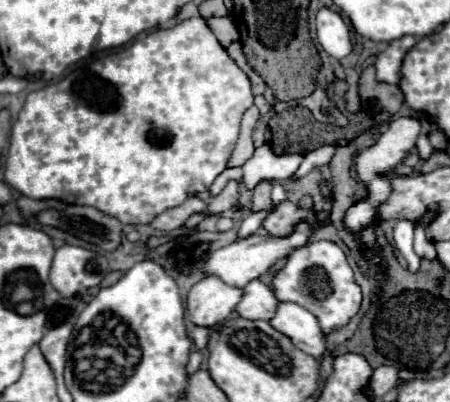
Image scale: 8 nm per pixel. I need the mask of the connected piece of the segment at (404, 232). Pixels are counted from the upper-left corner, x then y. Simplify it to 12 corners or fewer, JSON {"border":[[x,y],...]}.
{"border":[[400,220],[394,244],[408,260],[408,270],[420,268],[414,242],[414,222]]}

